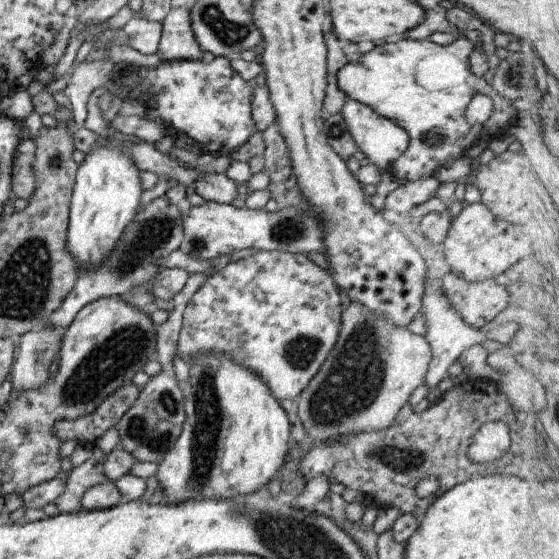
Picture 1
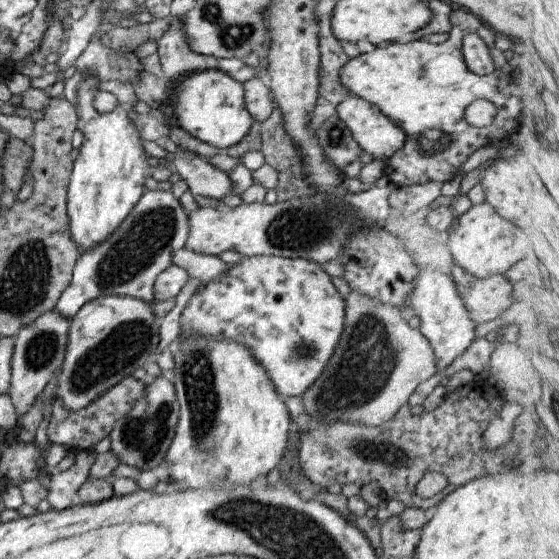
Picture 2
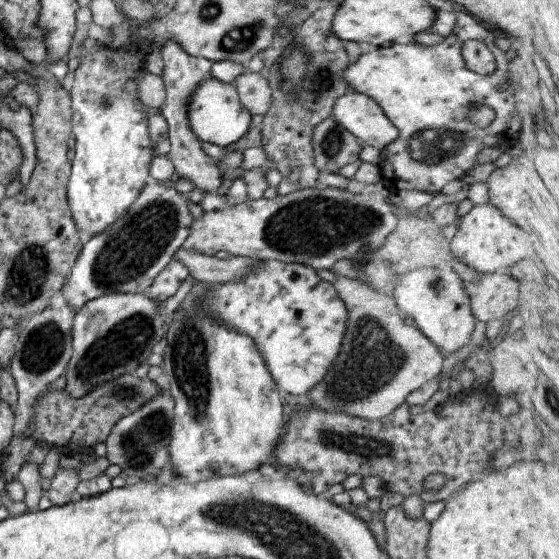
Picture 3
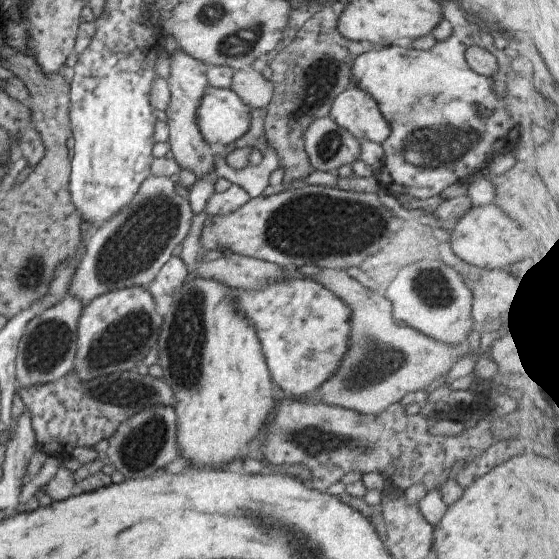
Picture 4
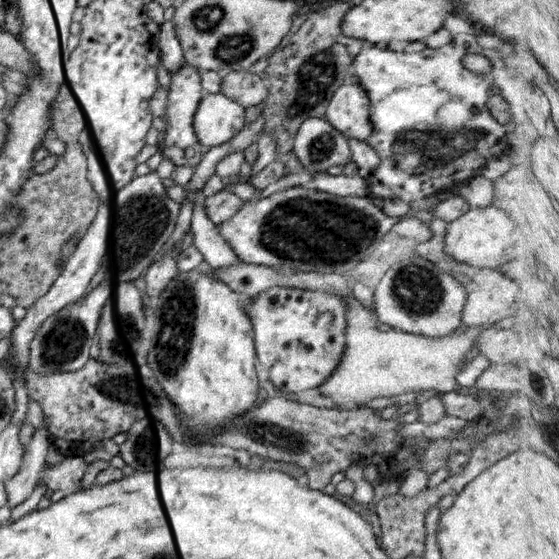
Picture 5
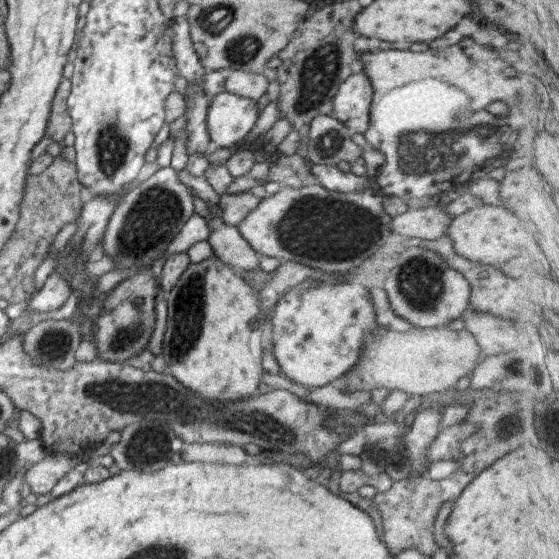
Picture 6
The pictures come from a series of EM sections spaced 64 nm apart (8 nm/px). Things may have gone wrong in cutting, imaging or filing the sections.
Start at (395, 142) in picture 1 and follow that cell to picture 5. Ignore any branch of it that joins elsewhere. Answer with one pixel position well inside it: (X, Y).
(348, 108)

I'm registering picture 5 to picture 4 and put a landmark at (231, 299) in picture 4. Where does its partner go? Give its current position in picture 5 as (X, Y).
(222, 302)

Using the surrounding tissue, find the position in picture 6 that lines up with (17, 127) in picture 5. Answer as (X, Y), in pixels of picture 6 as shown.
(7, 130)

